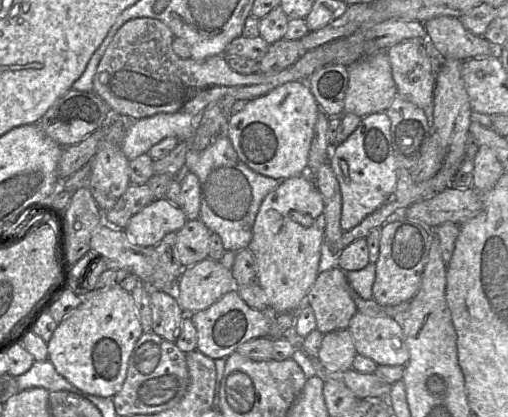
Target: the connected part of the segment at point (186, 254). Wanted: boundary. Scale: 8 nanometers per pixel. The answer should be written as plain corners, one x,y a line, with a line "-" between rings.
199,219
188,220
176,232
177,257
185,268
208,258
211,234

